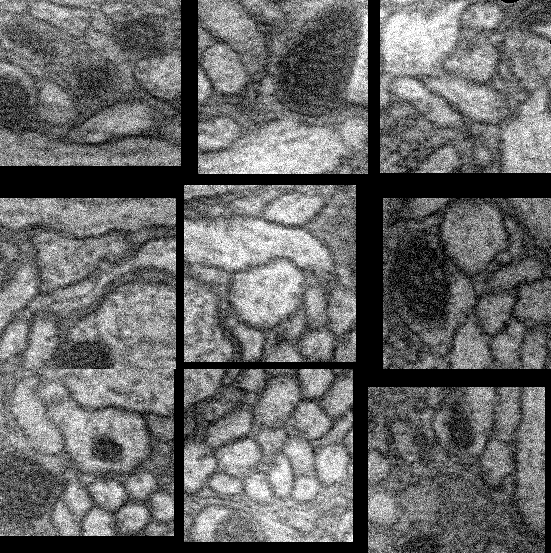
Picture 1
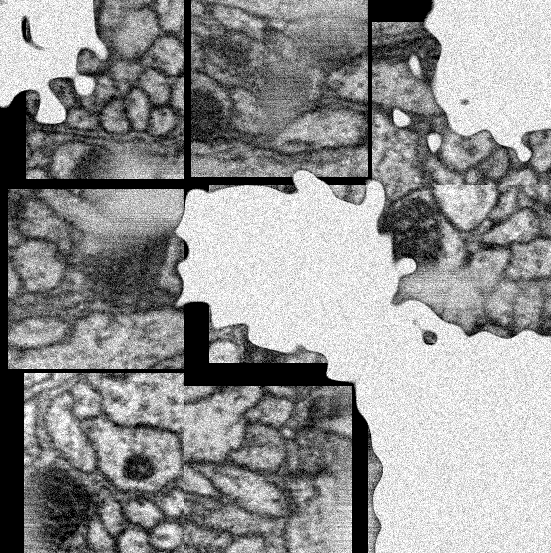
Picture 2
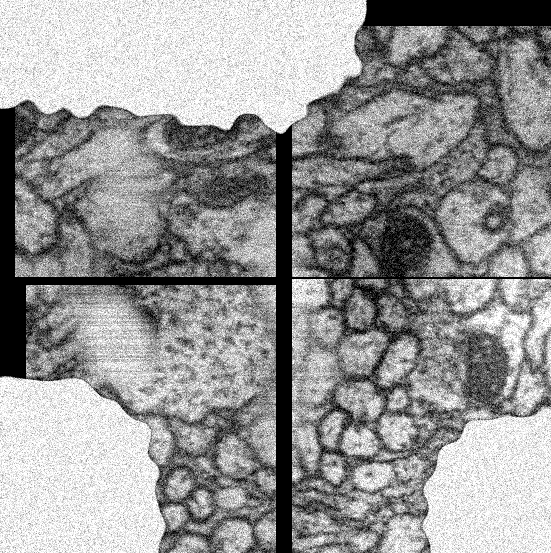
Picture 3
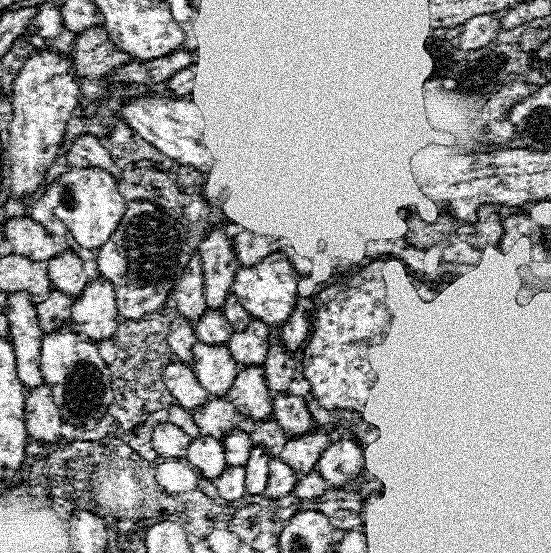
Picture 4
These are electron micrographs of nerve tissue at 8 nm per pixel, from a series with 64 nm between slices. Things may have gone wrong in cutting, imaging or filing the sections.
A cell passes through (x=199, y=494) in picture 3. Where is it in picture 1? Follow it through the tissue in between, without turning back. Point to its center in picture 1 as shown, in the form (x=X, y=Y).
(x=163, y=509)

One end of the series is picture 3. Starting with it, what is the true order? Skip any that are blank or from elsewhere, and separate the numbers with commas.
3, 4, 2, 1

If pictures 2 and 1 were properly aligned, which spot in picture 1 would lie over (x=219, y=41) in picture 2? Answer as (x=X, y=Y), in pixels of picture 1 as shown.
(x=25, y=30)

